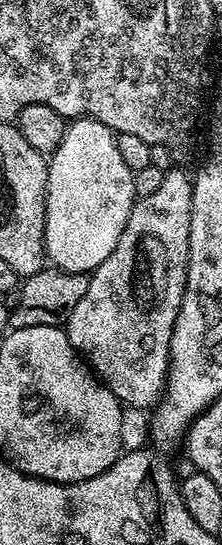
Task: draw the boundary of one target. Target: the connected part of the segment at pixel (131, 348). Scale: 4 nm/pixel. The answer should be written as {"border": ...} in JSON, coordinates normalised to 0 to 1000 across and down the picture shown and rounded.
{"border":[[[766,306],[739,312],[734,332],[680,358],[658,363],[604,367],[599,385],[572,402],[572,417],[554,417],[554,431],[536,431],[536,446],[518,446],[518,461],[500,461],[500,468],[482,468],[482,475],[464,475],[464,483],[446,492],[419,495],[401,508],[401,525],[392,527],[392,541],[374,541],[374,549],[356,549],[356,556],[338,556],[338,571],[320,571],[311,587],[293,591],[284,602],[293,613],[311,617],[311,628],[329,631],[329,639],[365,650],[369,657],[392,664],[405,679],[468,705],[491,708],[527,730],[545,734],[550,745],[599,750],[685,752],[707,738],[734,727],[743,710],[743,695],[761,681],[761,631],[770,629],[770,615],[779,613],[779,594],[797,583],[797,572],[815,561],[824,549],[824,534],[833,532],[833,484],[851,473],[851,426],[860,424],[860,365],[869,363],[869,334],[856,319],[833,319],[802,306]]]}

